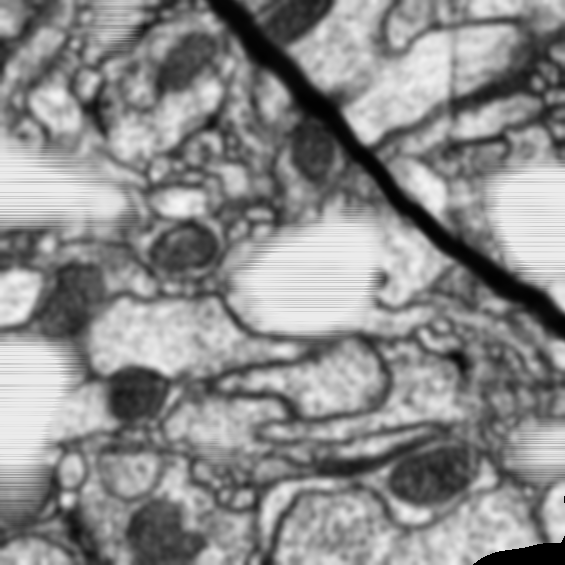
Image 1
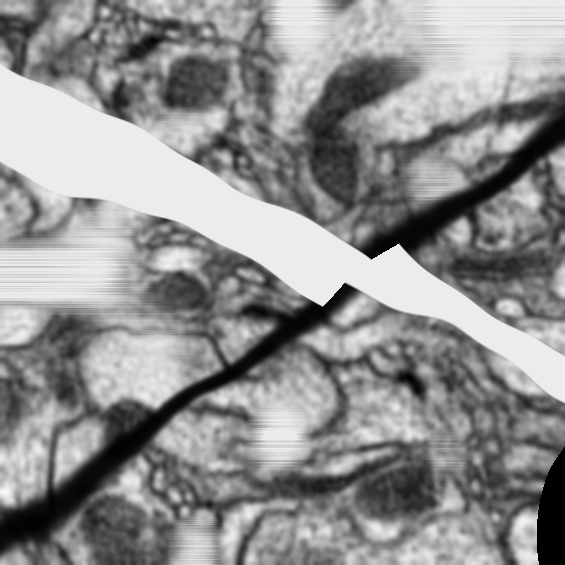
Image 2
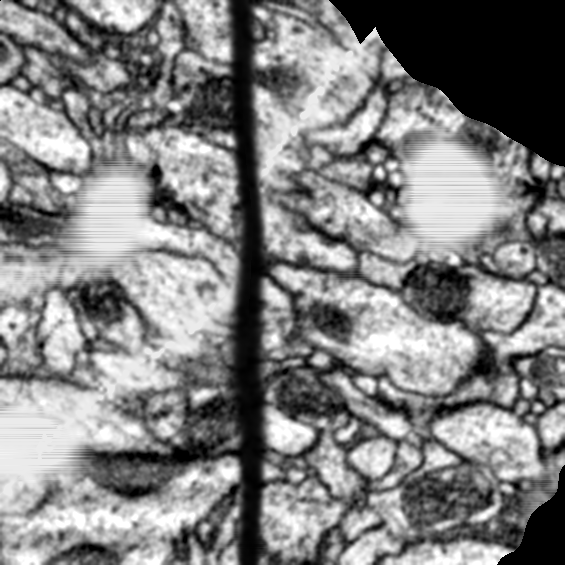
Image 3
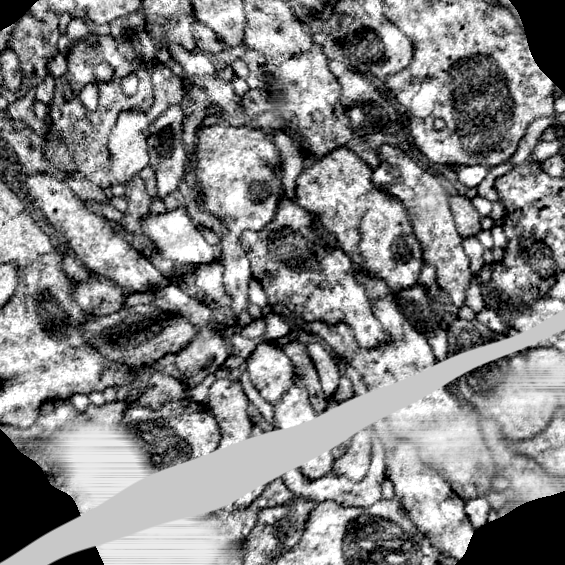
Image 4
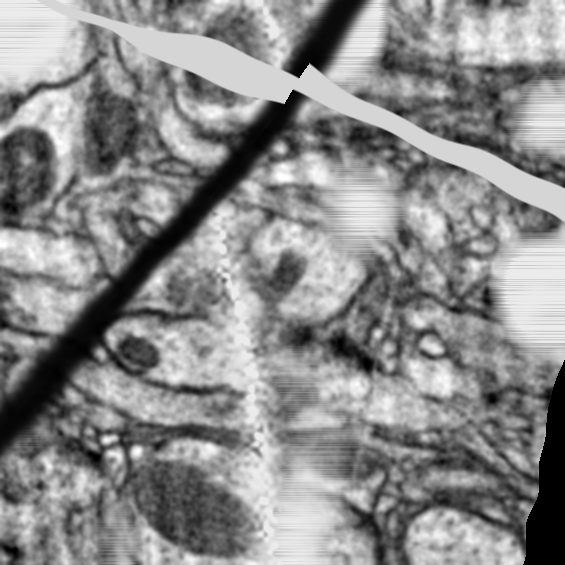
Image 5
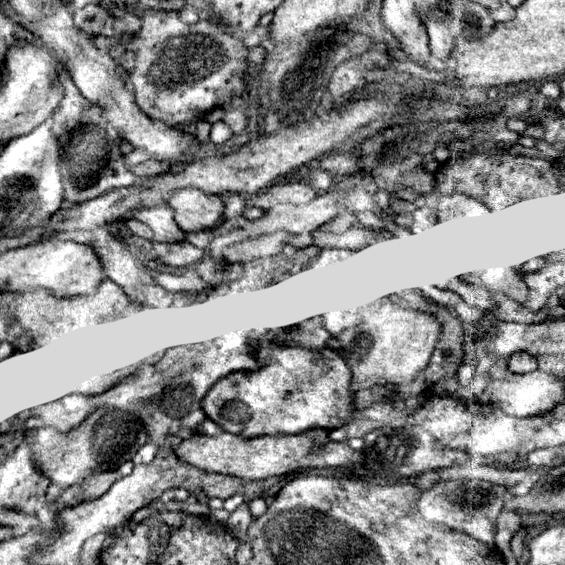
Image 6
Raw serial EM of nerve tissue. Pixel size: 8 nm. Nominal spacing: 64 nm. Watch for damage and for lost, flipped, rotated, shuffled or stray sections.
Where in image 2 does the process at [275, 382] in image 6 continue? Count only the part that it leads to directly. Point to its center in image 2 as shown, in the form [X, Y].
[296, 397]

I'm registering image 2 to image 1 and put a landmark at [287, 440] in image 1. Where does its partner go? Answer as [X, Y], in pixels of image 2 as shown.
[251, 460]

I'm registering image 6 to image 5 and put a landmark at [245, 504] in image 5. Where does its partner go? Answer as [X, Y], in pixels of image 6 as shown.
[364, 533]

